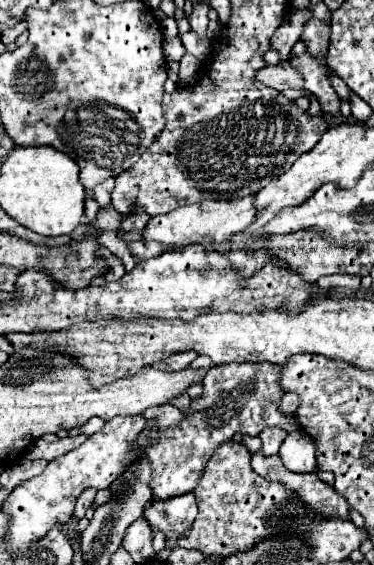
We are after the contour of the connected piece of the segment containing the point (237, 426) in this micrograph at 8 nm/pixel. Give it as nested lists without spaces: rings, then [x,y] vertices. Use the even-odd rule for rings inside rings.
[[[223,363],[223,365],[215,365],[209,369],[209,373],[203,379],[203,395],[199,399],[191,401],[191,413],[183,413],[185,419],[179,425],[163,429],[163,427],[157,427],[157,423],[153,419],[147,421],[147,431],[141,433],[141,439],[137,439],[137,449],[141,449],[139,457],[149,459],[149,463],[153,465],[153,479],[151,479],[153,499],[151,501],[163,501],[163,499],[191,493],[199,485],[209,457],[215,453],[215,449],[221,443],[229,441],[235,433],[259,435],[265,427],[281,427],[287,433],[299,431],[297,421],[295,421],[295,413],[285,415],[279,411],[279,401],[283,397],[279,379],[281,379],[281,365],[273,365],[273,363]],[[149,431],[157,431],[159,437],[149,439]]]

